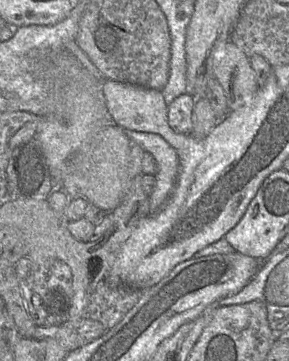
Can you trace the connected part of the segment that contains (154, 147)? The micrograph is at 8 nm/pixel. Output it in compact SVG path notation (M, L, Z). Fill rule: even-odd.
M122 129L132 143L141 146L144 151L152 154L156 160L157 170L155 187L148 195L150 199L150 214L159 211L168 200L179 169L178 156L175 149L158 133Z

